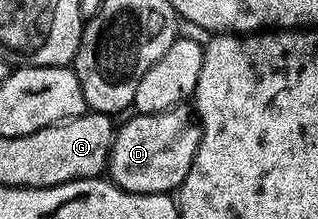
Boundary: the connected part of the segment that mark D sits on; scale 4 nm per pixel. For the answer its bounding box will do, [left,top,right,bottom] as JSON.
[106,104,199,194]

